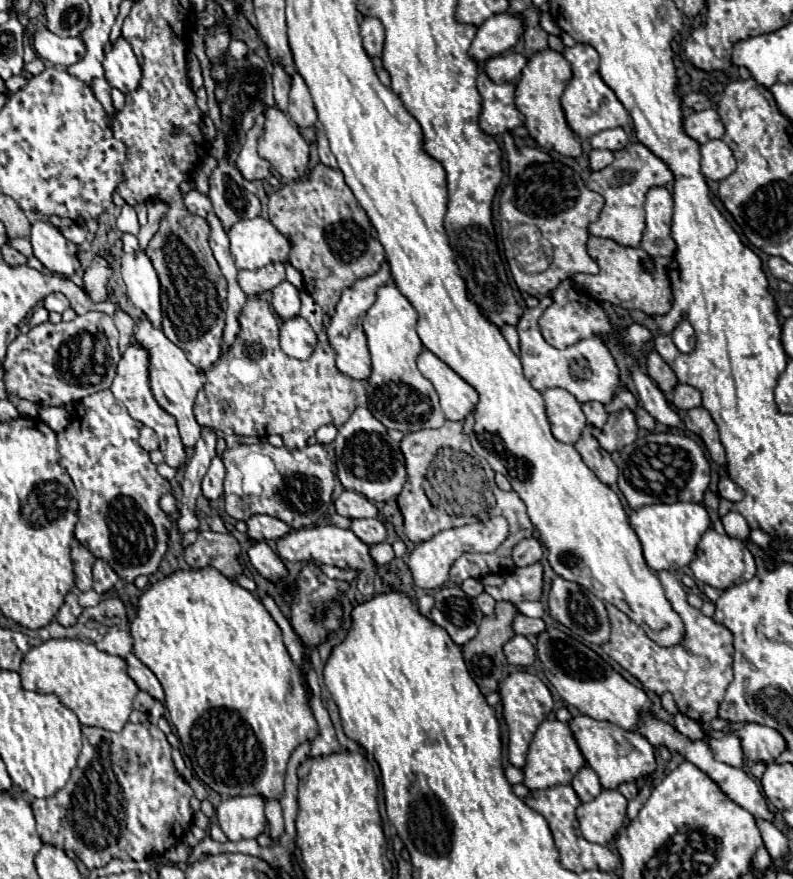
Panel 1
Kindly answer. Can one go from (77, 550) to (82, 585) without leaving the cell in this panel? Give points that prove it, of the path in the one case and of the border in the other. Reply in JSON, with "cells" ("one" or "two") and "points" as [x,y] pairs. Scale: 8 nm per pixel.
{"cells":"one","points":[[82,568]]}

